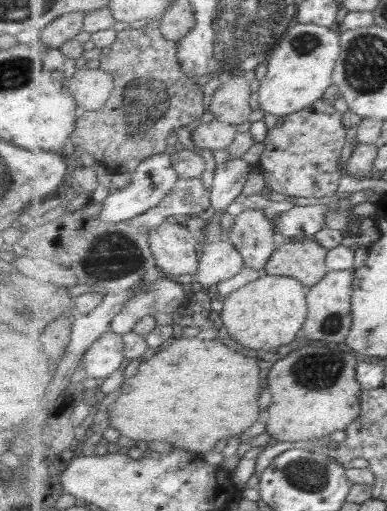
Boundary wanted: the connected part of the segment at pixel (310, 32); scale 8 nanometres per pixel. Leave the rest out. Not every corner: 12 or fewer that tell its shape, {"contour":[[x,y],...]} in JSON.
{"contour":[[294,22],[268,56],[260,108],[308,109],[335,84],[340,32]]}

